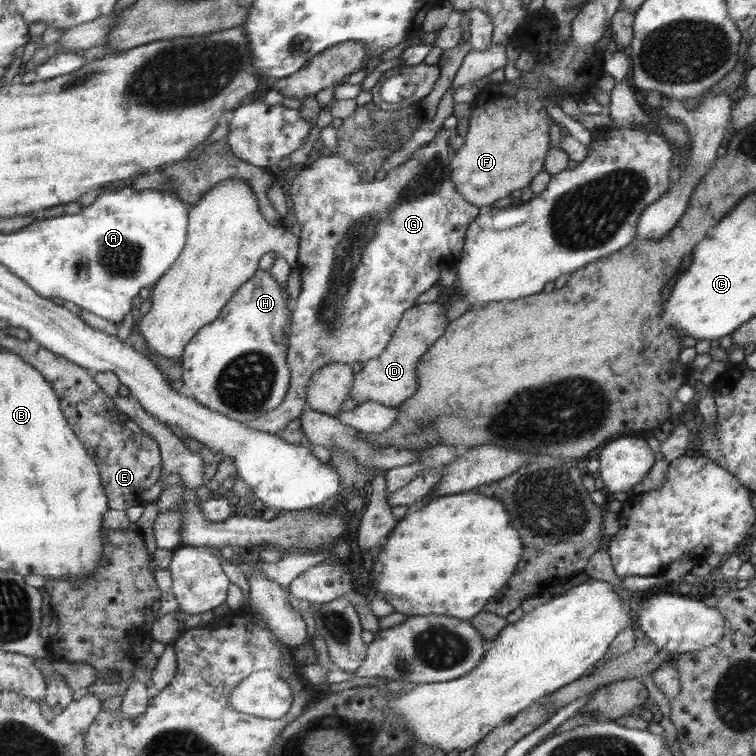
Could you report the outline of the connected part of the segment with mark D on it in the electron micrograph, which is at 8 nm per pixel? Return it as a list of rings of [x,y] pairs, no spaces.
[[[435,302],[417,304],[407,310],[401,317],[388,347],[381,352],[379,357],[362,363],[362,368],[356,373],[356,380],[353,381],[353,390],[350,397],[355,404],[363,402],[379,402],[387,408],[396,408],[417,388],[417,364],[421,356],[428,352],[428,349],[445,333],[448,328],[448,321],[445,313],[448,310]]]

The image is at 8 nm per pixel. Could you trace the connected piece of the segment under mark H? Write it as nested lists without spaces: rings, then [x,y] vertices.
[[[257,270],[256,274],[252,275],[252,278],[244,282],[239,289],[232,295],[224,308],[220,310],[220,316],[215,321],[205,325],[201,330],[192,338],[192,341],[184,347],[184,354],[181,356],[181,376],[180,380],[183,381],[184,391],[191,397],[196,399],[199,403],[208,407],[209,410],[217,411],[219,414],[227,415],[231,419],[236,419],[239,422],[252,421],[253,419],[261,416],[276,408],[281,404],[284,397],[287,396],[288,384],[290,381],[290,370],[286,362],[288,329],[291,326],[292,302],[288,303],[287,292],[285,287],[281,287],[281,284],[272,278],[268,272],[263,270]]]

